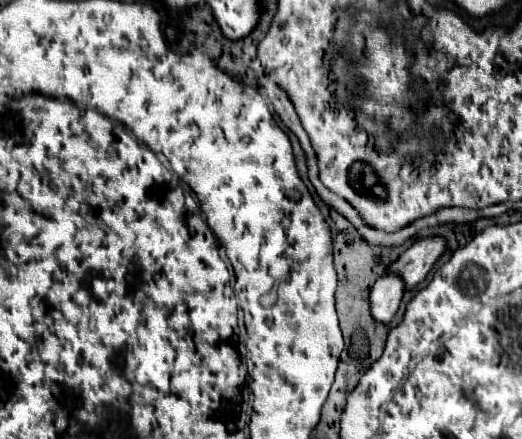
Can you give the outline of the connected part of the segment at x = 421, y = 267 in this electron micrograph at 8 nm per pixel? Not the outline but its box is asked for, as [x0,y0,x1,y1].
[387,238,443,290]

